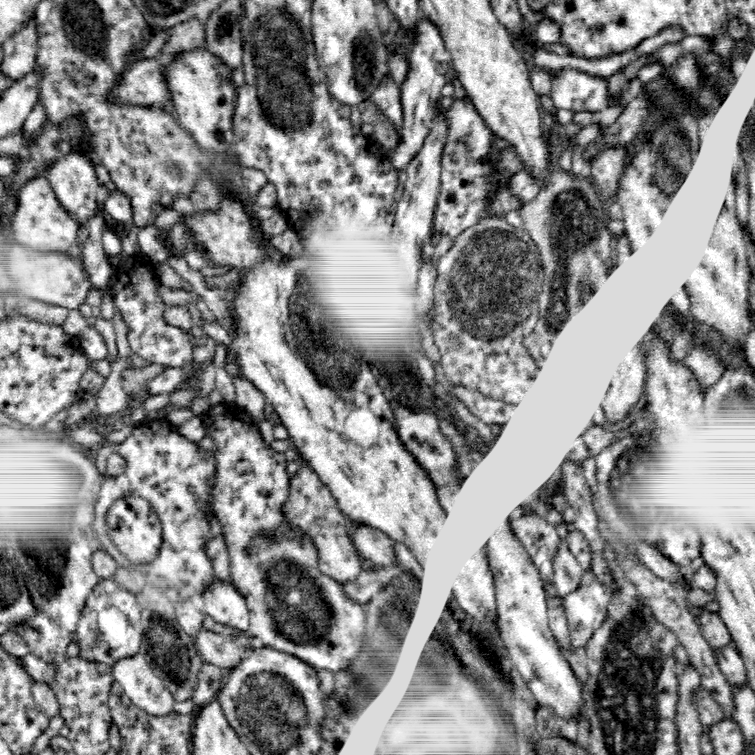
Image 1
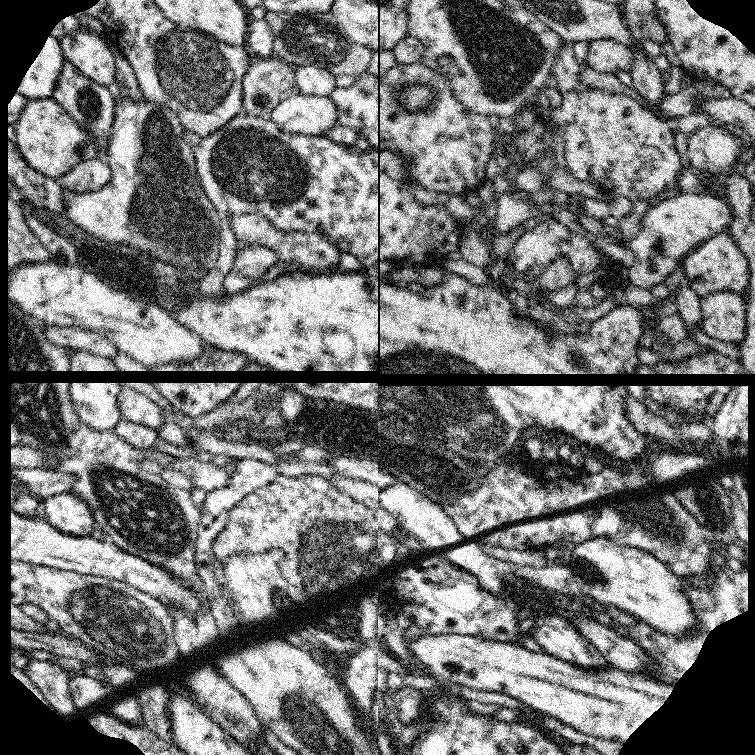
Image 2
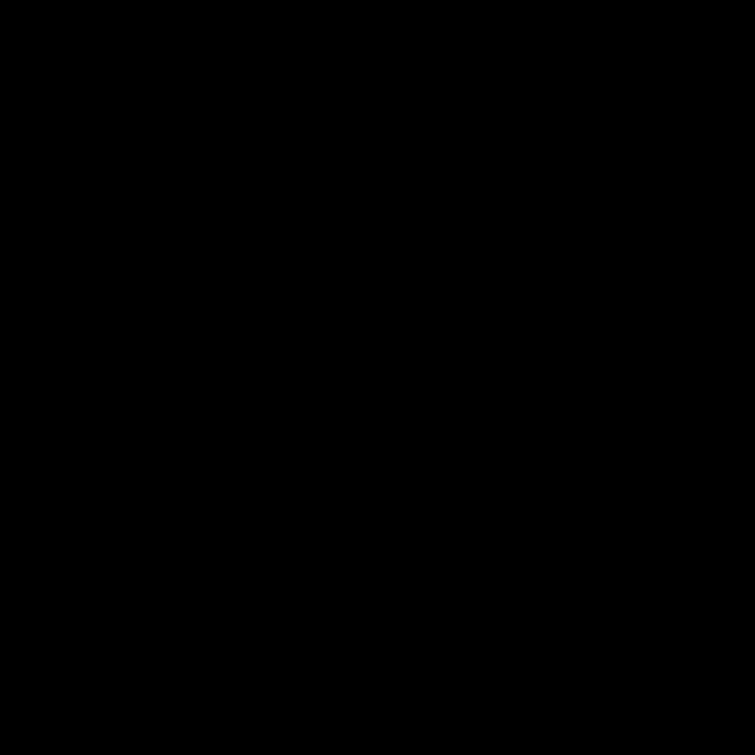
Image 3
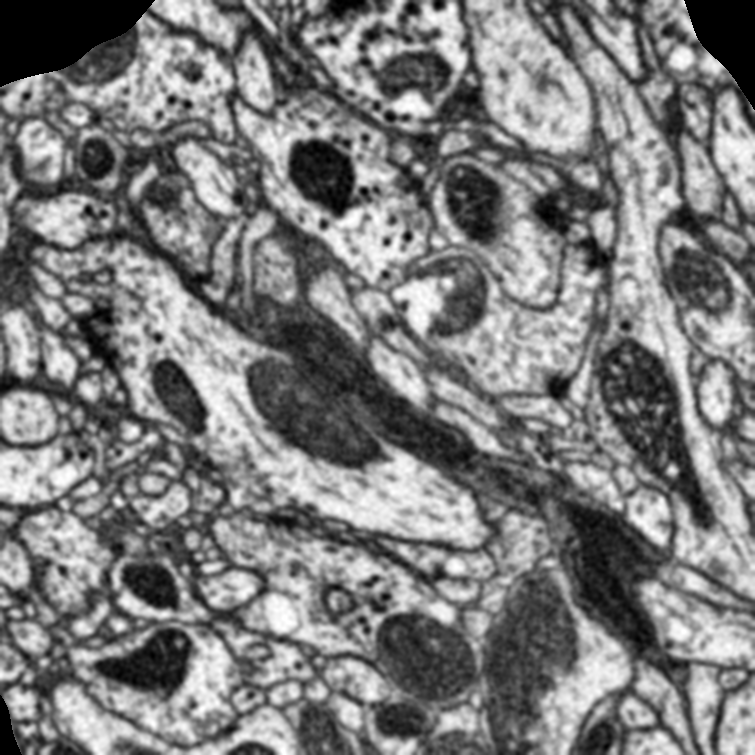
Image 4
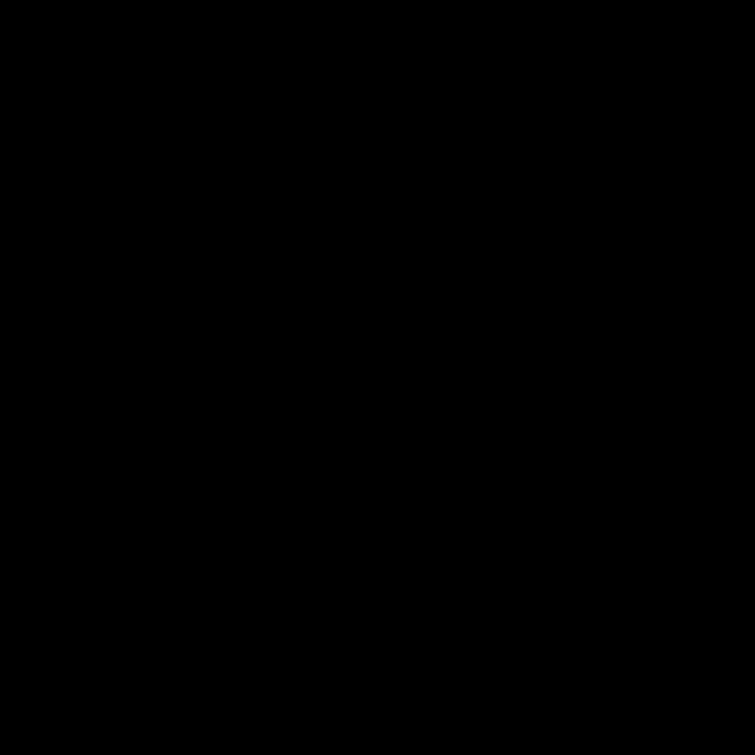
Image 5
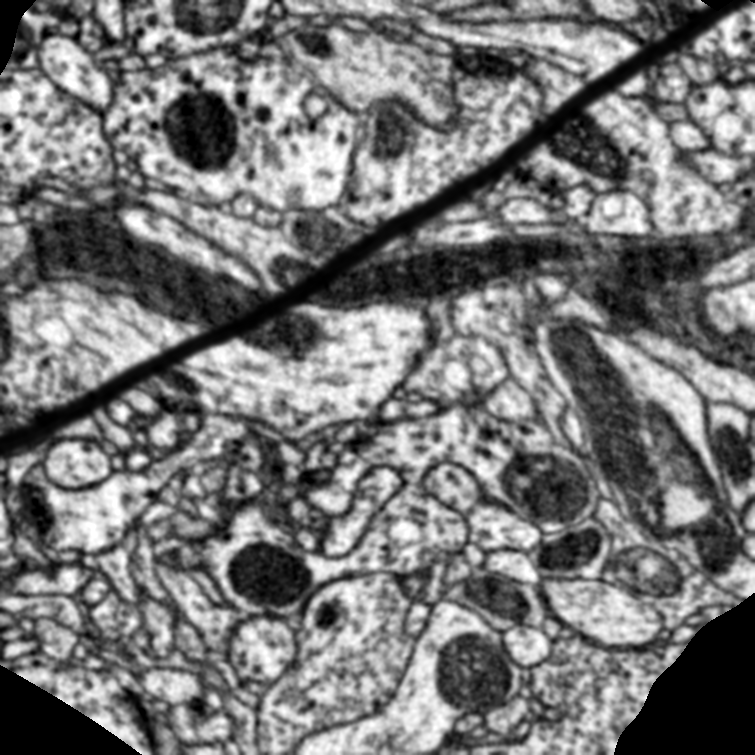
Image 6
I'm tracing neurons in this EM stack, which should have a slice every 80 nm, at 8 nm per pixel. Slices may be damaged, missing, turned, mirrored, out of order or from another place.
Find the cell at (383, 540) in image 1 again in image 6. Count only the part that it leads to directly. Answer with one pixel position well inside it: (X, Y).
(514, 401)

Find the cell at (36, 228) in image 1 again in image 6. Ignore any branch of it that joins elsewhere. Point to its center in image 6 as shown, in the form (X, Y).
(71, 463)

